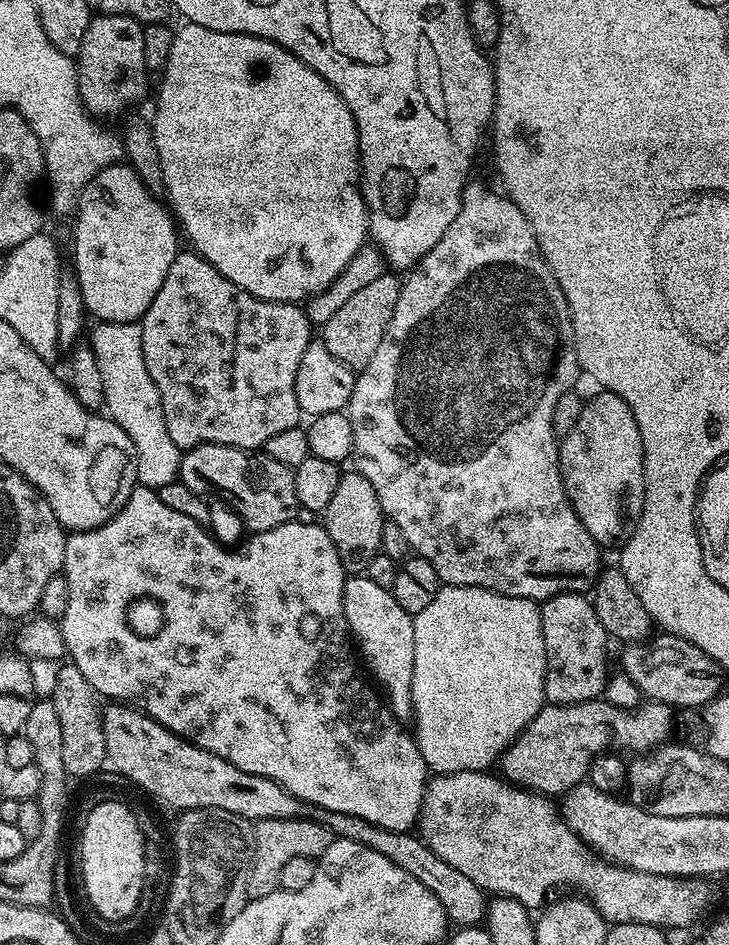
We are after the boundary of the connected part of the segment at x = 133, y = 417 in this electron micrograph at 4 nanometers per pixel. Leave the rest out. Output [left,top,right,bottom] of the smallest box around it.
[90,322,182,490]

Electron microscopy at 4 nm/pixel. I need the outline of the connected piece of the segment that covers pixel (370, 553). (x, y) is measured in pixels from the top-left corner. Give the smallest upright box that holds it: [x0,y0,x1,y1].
[322,471,385,573]

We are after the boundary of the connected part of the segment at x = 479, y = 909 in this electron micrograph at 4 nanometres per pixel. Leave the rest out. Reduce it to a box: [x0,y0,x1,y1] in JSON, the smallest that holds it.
[102,702,489,926]

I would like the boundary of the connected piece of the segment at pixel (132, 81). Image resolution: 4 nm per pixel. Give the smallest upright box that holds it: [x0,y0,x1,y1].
[78,14,150,117]

